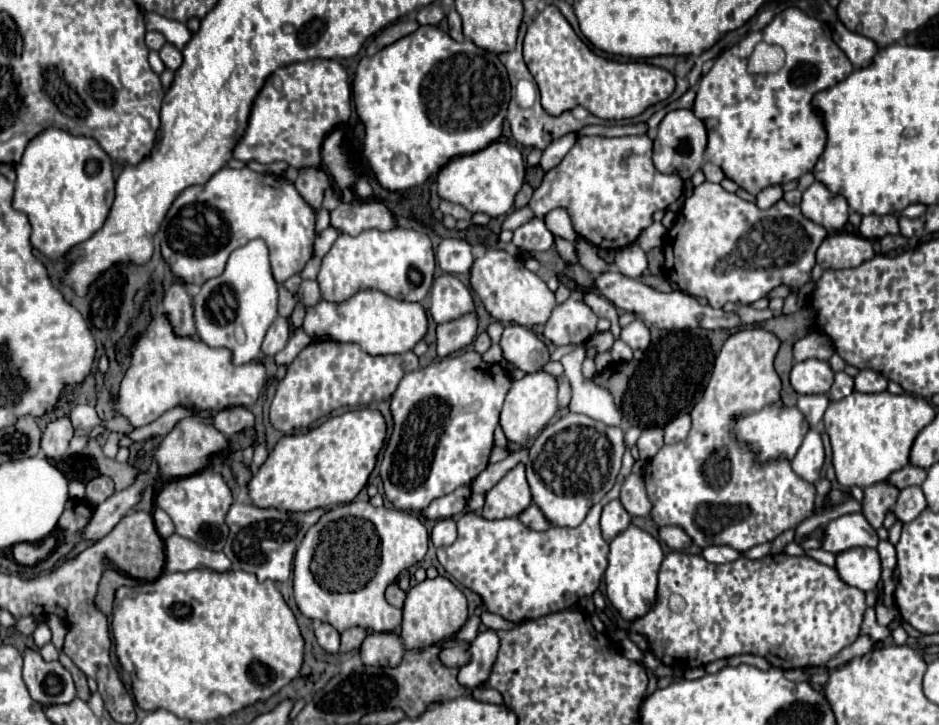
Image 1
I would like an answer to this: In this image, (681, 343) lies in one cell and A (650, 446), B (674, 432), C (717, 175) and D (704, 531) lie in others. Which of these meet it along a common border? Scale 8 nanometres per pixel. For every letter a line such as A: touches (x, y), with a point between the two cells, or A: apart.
A: touches (653, 426)
B: touches (675, 418)
C: apart
D: touches (710, 371)

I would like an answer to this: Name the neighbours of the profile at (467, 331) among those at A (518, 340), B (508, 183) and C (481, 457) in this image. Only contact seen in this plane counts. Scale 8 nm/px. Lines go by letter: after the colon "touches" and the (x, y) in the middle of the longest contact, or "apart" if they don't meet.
A: apart
B: apart
C: touches (453, 352)

